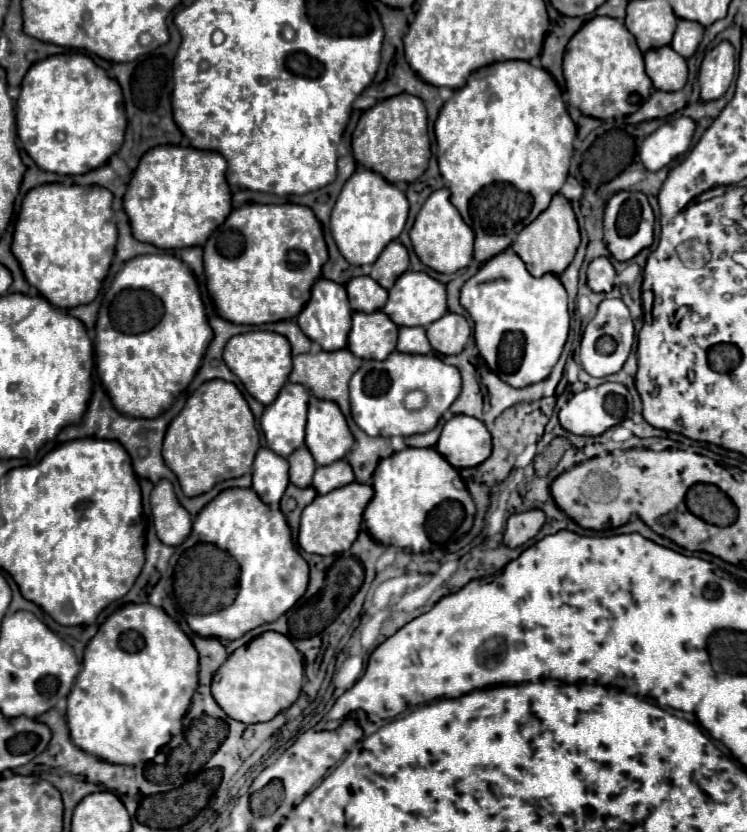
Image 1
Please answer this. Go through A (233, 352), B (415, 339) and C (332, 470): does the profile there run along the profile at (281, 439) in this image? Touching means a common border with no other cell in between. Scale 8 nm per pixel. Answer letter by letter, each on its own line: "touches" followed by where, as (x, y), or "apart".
A: touches (277, 395)
B: apart
C: apart

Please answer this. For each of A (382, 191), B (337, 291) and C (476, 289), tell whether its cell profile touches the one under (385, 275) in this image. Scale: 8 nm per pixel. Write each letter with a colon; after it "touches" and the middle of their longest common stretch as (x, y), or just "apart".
A: touches (383, 249)
B: apart
C: apart

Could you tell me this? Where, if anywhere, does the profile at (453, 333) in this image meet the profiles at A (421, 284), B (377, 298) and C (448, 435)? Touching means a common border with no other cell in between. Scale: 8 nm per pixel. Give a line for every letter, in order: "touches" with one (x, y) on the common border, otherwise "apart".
A: touches (436, 320)
B: apart
C: apart

